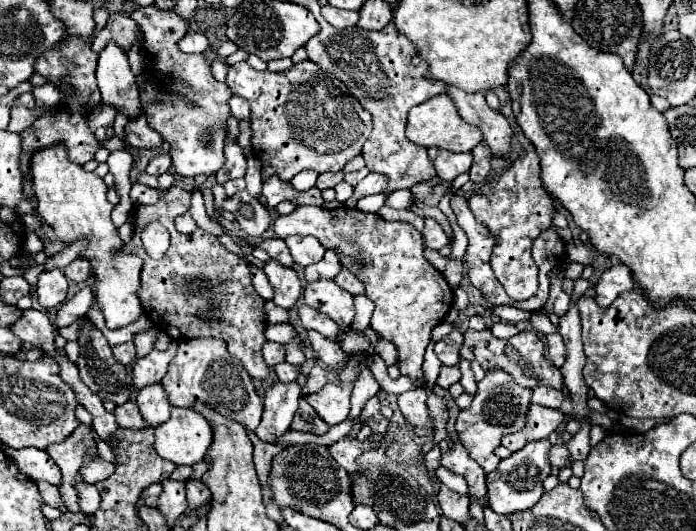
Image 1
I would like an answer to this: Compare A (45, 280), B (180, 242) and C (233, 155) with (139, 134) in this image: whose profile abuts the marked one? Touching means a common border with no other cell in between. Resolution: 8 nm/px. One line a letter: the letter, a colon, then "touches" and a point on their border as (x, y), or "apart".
A: apart
B: apart
C: apart

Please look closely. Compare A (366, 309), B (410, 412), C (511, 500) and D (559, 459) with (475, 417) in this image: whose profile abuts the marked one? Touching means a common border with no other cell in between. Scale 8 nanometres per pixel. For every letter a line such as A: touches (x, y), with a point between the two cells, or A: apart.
A: apart
B: apart
C: touches (494, 468)
D: apart

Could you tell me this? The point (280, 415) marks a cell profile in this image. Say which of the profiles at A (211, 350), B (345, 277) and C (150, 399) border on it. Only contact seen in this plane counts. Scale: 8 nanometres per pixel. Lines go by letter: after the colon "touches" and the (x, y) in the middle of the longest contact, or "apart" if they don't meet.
A: touches (261, 413)
B: apart
C: apart

